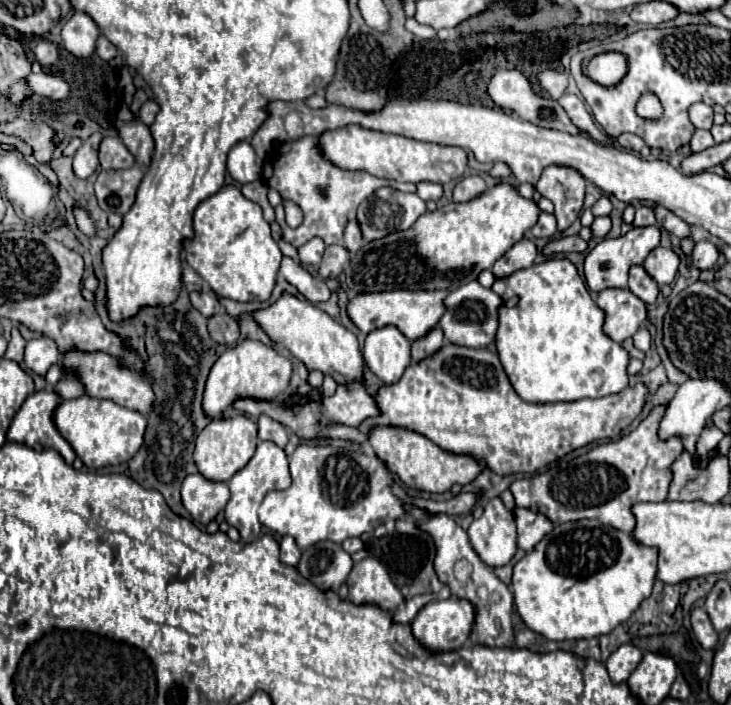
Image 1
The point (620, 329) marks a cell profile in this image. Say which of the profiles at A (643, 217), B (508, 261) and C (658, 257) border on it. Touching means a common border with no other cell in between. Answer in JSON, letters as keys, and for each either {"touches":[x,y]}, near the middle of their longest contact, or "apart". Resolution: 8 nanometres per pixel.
{"A":"apart","B":"apart","C":"apart"}

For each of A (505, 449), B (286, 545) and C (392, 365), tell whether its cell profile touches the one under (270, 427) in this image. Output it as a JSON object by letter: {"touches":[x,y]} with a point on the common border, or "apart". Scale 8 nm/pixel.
{"A":{"touches":[275,420]},"B":"apart","C":"apart"}

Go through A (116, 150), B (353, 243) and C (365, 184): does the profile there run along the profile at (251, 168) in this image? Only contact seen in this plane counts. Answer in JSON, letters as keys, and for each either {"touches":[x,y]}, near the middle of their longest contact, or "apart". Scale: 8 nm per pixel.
{"A":"apart","B":"apart","C":{"touches":[262,168]}}

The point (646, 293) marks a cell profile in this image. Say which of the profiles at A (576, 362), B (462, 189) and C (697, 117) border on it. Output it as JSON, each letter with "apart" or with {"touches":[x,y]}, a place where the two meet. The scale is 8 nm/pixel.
{"A":"apart","B":"apart","C":"apart"}

